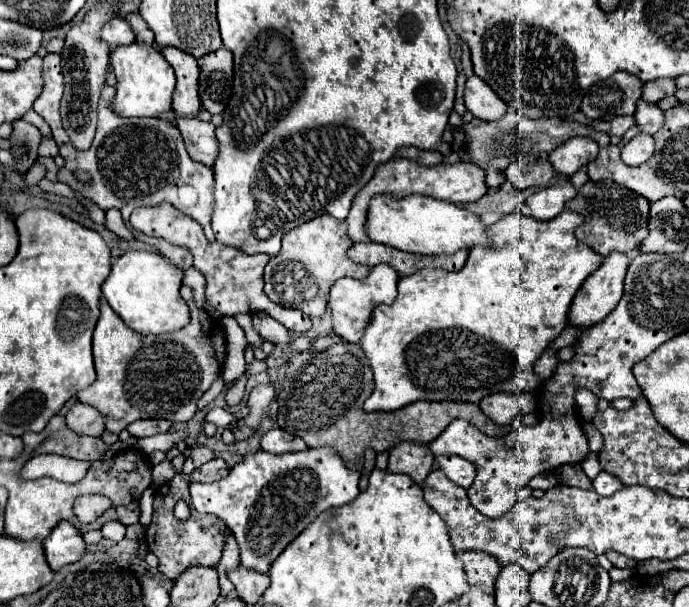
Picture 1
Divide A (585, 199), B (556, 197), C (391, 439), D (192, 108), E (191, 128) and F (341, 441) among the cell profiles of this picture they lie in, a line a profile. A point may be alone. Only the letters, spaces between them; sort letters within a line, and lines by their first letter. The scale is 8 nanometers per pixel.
A
B
C F
D
E

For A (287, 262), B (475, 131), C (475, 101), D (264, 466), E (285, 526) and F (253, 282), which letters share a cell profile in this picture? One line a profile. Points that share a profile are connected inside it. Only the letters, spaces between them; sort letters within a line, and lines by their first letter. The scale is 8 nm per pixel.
A
B
C
D E
F

